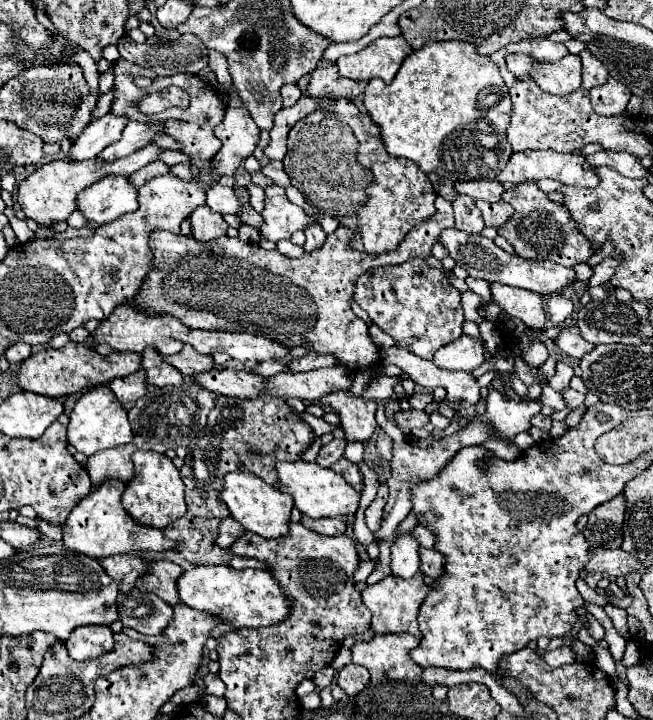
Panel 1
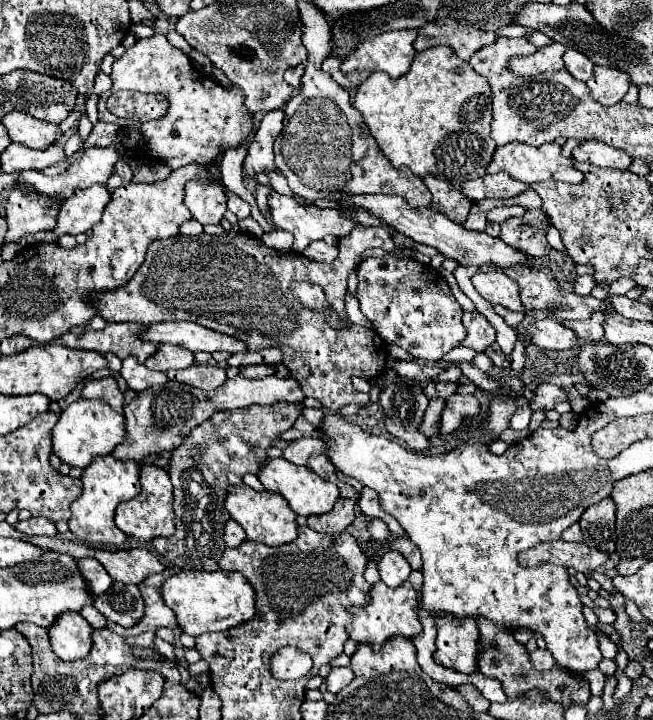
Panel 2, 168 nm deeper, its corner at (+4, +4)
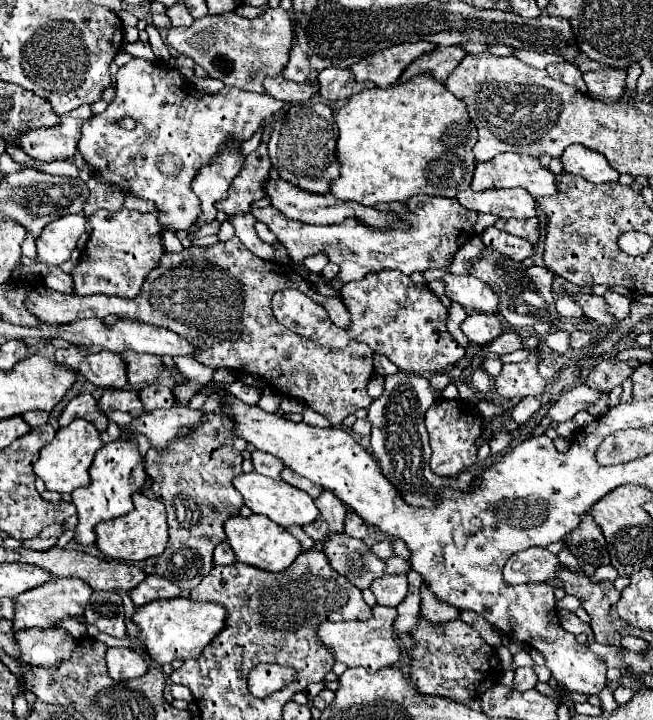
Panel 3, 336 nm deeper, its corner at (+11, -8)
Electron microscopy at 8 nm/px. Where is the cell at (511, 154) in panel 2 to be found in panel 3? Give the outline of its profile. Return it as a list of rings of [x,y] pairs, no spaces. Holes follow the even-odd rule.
[[[497,154],[489,162],[477,162],[473,172],[473,190],[489,188],[525,188],[533,198],[557,192],[555,174],[545,168],[537,156]]]

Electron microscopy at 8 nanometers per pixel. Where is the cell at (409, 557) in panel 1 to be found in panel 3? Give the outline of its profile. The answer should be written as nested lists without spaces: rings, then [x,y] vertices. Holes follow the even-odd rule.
[[[381,576],[373,580],[371,592],[381,606],[397,606],[407,594],[407,578],[405,576]]]

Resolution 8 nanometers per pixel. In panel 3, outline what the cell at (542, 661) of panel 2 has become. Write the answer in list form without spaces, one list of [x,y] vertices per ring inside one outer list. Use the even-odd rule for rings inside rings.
[[[523,666],[523,668],[515,668],[515,690],[525,692],[525,690],[533,690],[537,684],[537,674],[533,668]]]

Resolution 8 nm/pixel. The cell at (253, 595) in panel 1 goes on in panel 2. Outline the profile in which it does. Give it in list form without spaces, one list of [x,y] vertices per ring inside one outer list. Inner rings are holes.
[[[182,570],[160,586],[164,604],[176,614],[182,634],[200,636],[206,632],[222,632],[252,618],[254,596],[252,586],[238,572],[192,572]]]

